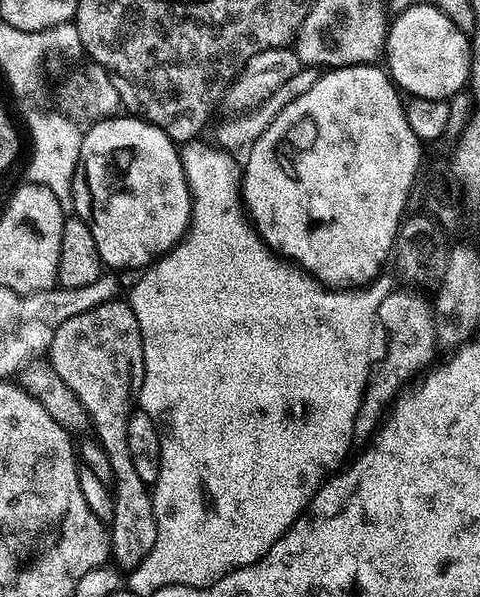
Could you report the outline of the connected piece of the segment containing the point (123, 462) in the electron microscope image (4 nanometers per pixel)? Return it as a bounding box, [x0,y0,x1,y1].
[48,298,156,569]

